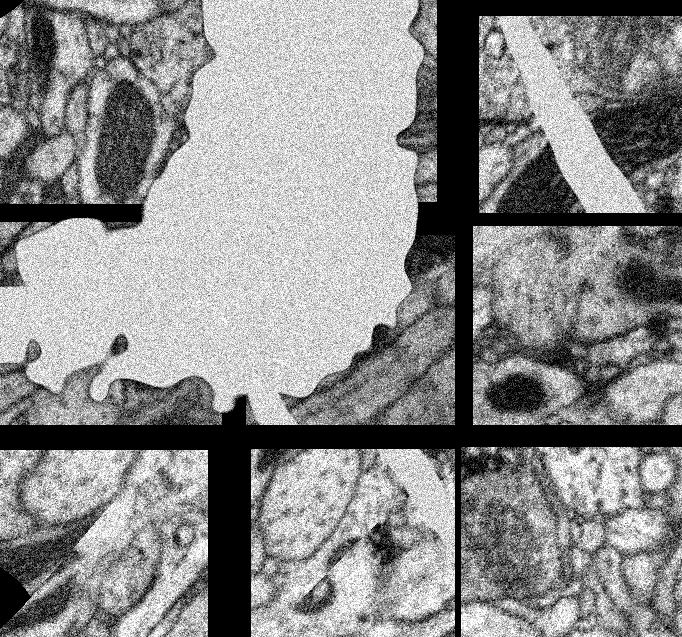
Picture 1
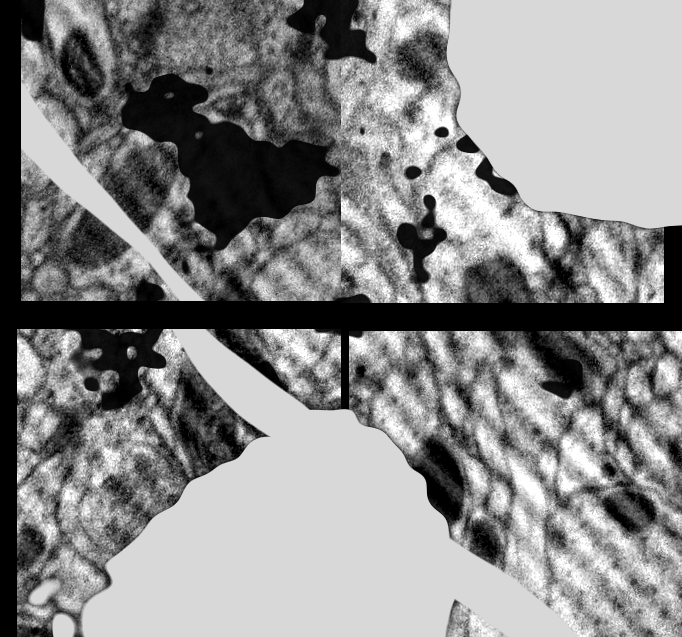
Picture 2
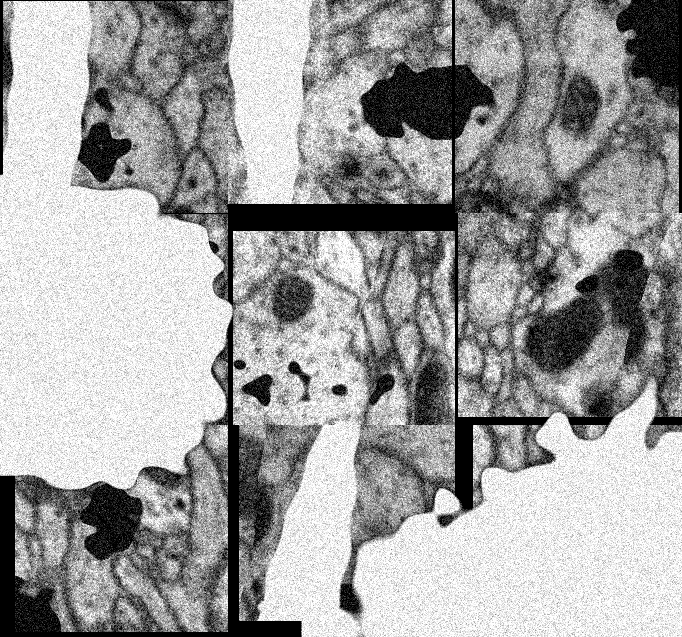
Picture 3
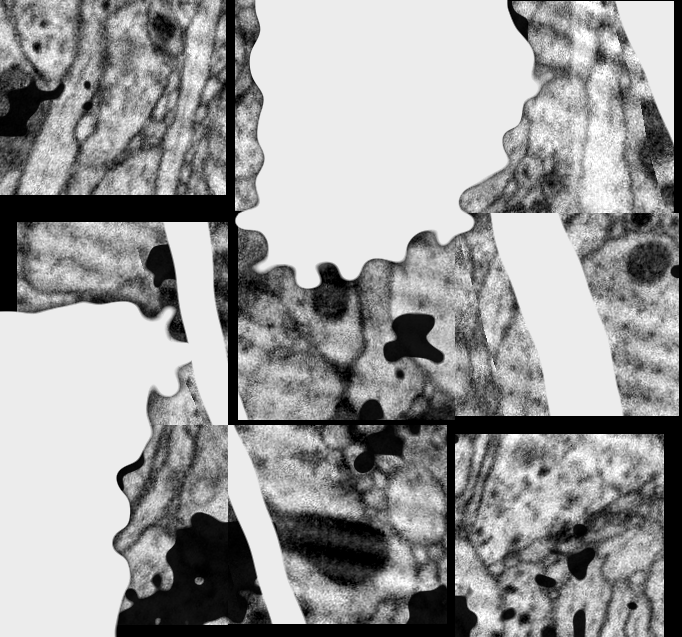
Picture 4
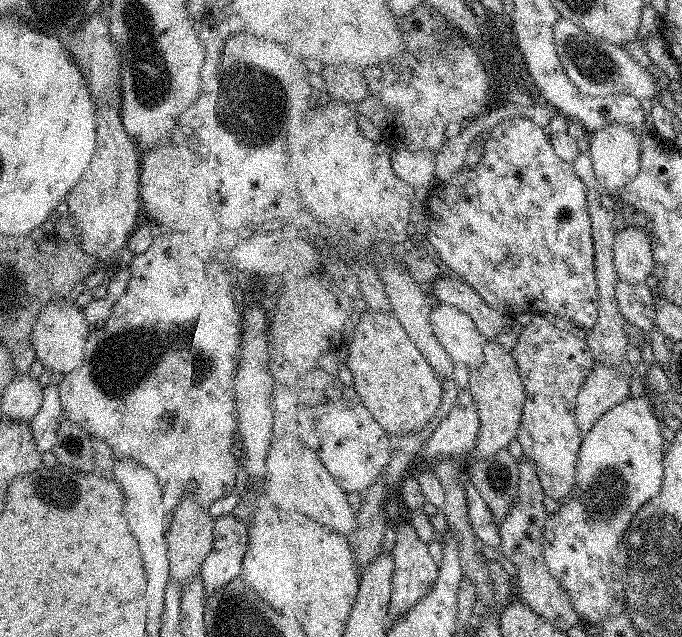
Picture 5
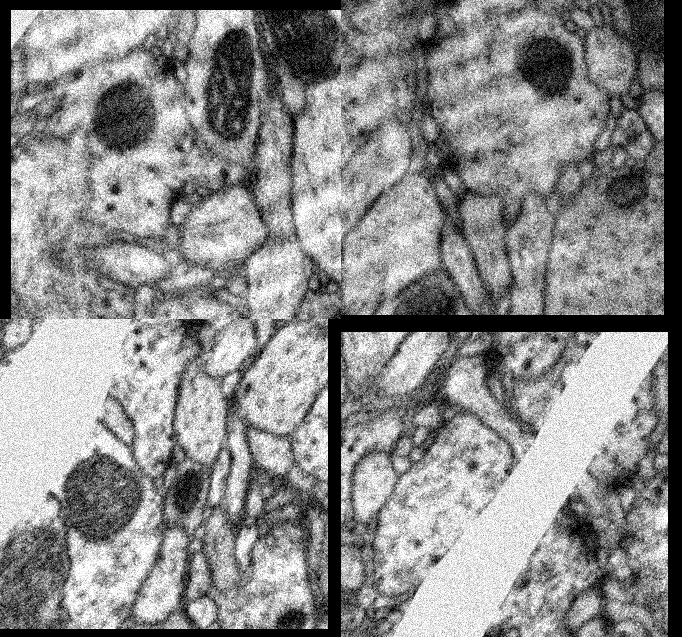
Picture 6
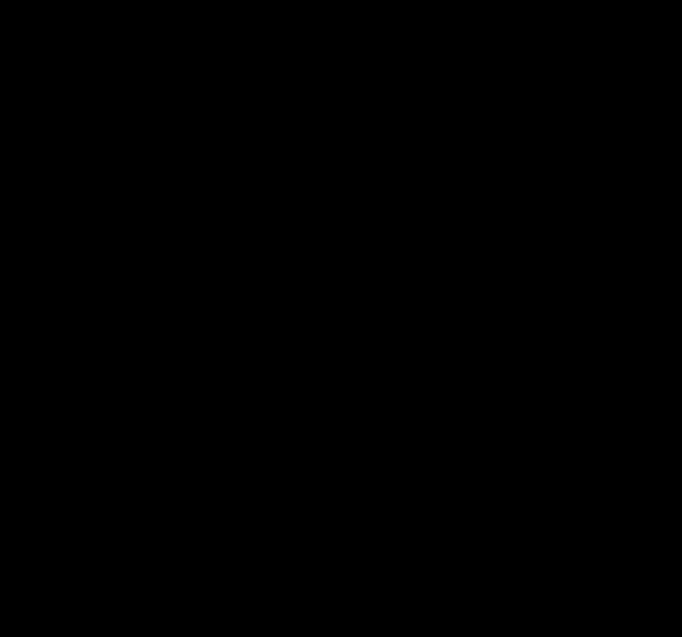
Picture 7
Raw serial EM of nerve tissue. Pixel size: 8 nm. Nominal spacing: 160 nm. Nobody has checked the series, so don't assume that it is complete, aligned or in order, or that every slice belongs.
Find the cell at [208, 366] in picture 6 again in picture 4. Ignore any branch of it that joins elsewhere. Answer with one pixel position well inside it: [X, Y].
[639, 547]

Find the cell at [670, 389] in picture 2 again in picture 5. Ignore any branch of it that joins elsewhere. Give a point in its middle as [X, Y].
[20, 399]

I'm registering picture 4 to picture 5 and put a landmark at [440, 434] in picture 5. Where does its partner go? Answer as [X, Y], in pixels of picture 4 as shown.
[211, 0]

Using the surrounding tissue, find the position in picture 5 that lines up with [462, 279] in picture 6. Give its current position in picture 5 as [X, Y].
[213, 608]

